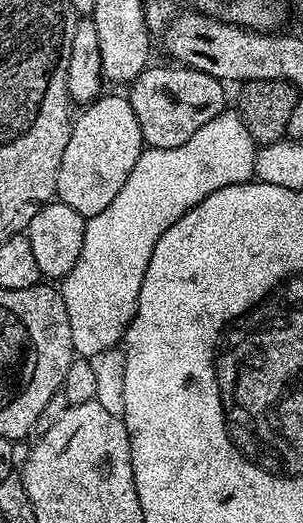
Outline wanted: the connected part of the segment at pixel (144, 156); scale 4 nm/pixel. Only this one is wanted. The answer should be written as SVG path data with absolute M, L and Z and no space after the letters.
M225 110L215 116L206 126L202 126L182 146L173 148L145 147L138 162L134 162L134 170L130 170L130 178L126 178L126 186L118 190L114 202L102 210L102 214L87 217L84 225L84 241L82 254L78 254L78 262L74 270L65 276L58 291L66 302L66 314L70 314L70 338L72 351L80 358L100 356L107 348L121 343L128 323L136 313L136 299L142 286L142 278L146 274L146 266L150 266L150 254L154 254L154 246L178 218L185 216L198 202L205 200L210 194L222 190L226 186L242 184L253 179L256 170L256 154L258 145L250 138L246 126L242 122L239 111Z

